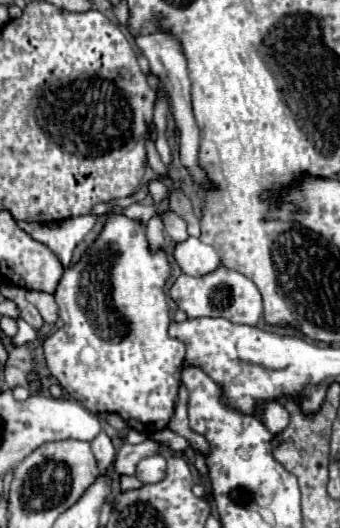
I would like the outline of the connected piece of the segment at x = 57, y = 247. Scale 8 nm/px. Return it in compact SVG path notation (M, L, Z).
M90 215L70 217L70 219L60 221L58 227L50 227L50 225L44 225L44 223L34 223L34 221L20 221L18 227L22 231L26 231L34 241L44 243L50 251L59 255L59 260L64 267L69 267L76 245L92 229L96 219L98 217L90 217Z

